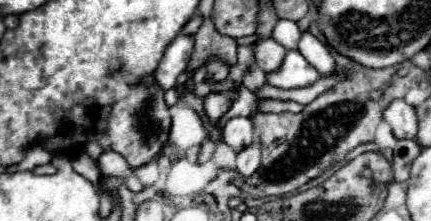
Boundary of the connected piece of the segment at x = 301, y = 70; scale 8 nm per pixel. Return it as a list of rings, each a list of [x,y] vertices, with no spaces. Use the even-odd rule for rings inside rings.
[[[287,51],[279,69],[267,73],[267,85],[279,89],[297,89],[315,83],[321,75],[305,61],[299,51]]]

